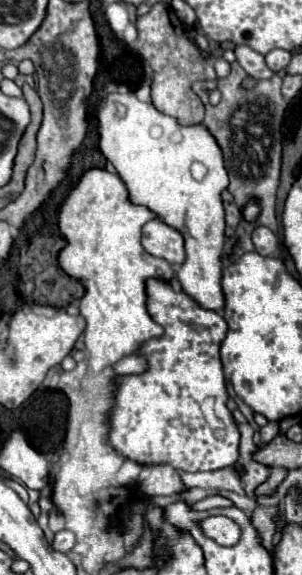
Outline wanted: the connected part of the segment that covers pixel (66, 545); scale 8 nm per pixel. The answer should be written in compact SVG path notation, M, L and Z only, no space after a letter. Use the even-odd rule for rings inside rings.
M64 529L64 531L58 531L58 533L56 533L56 537L54 537L54 541L52 541L52 547L54 547L56 551L68 553L68 551L72 551L74 543L76 543L76 535L74 535L72 531Z

